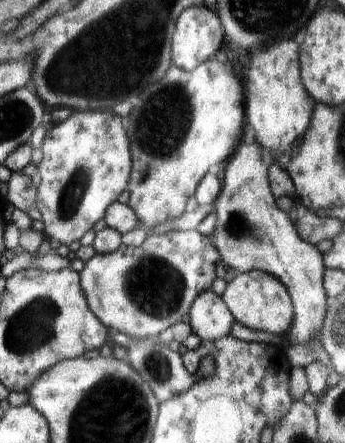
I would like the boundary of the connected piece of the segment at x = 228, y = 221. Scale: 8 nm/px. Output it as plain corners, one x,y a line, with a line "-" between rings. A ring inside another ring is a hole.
242,138
240,142
237,142
234,152
226,162
228,166
224,170
224,176
221,176
221,191
212,207
217,214
216,230
212,242
220,253
220,258
226,268
236,268
241,273
253,270
267,272
282,282
291,296
294,311
292,326
284,337
286,344
309,345
314,337
319,340
322,335
321,326
329,304
329,298
323,287
323,272
326,266
323,262
323,255
317,247
298,236
292,220
293,216
287,215
276,206
269,183
268,169
262,160
263,154
264,150
256,140
252,142
252,140

